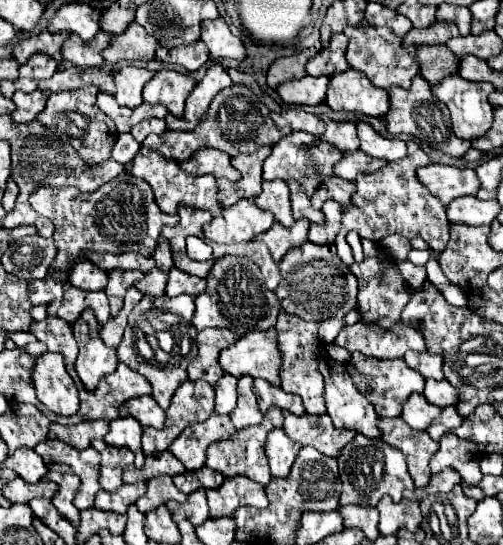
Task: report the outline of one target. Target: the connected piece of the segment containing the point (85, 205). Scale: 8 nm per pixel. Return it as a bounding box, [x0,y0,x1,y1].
[28,173,178,281]

